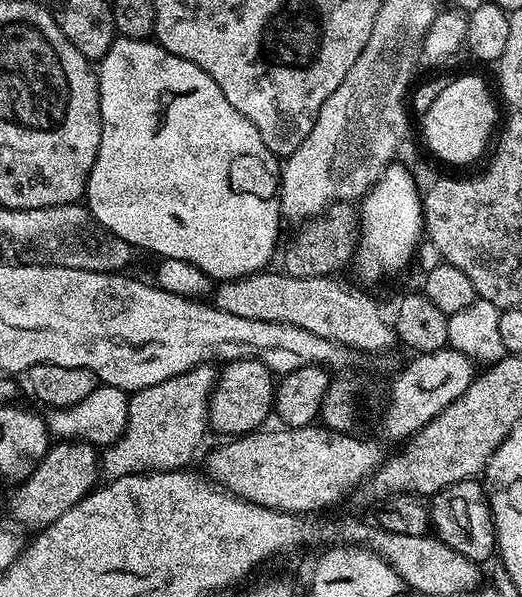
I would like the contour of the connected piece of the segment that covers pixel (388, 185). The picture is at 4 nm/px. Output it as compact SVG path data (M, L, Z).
M394 162L365 193L360 204L361 240L359 236L355 244L357 276L361 280L366 280L361 282L369 285L383 279L384 276L393 276L408 266L417 243L423 240L423 196L419 188L417 192L417 184L413 181L412 174L401 165L401 162Z

